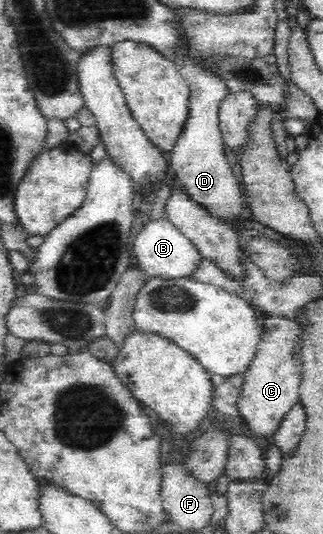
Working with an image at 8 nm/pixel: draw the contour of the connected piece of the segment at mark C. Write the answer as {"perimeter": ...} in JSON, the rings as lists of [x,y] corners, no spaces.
{"perimeter":[[[272,316],[267,319],[256,357],[245,373],[243,390],[237,403],[238,415],[250,433],[249,439],[253,441],[267,439],[271,442],[280,431],[286,414],[299,402],[300,370],[298,362],[292,358],[296,335],[298,323],[295,320]]]}

